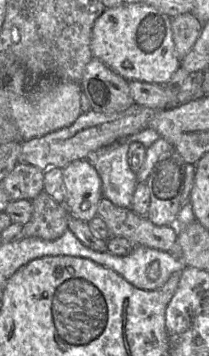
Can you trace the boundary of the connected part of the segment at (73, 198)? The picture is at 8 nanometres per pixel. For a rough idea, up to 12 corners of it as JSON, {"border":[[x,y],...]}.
{"border":[[88,159],[62,170],[64,205],[83,221],[103,198],[99,174]]}

